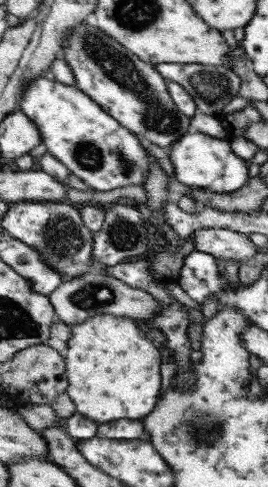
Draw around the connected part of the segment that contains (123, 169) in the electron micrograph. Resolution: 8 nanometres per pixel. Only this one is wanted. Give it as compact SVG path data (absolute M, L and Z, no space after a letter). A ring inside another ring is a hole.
M49 78L35 80L20 98L19 110L36 122L48 153L64 162L72 174L93 190L113 190L142 184L152 174L149 153L132 129L120 121L87 93L74 85Z

